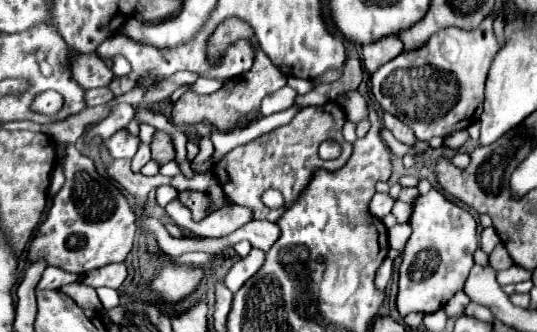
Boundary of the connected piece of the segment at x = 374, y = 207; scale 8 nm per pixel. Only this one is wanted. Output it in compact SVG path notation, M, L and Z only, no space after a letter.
M376 192L376 196L370 202L370 212L376 218L384 218L392 210L392 206L394 206L394 200L390 198L390 194L378 194Z

